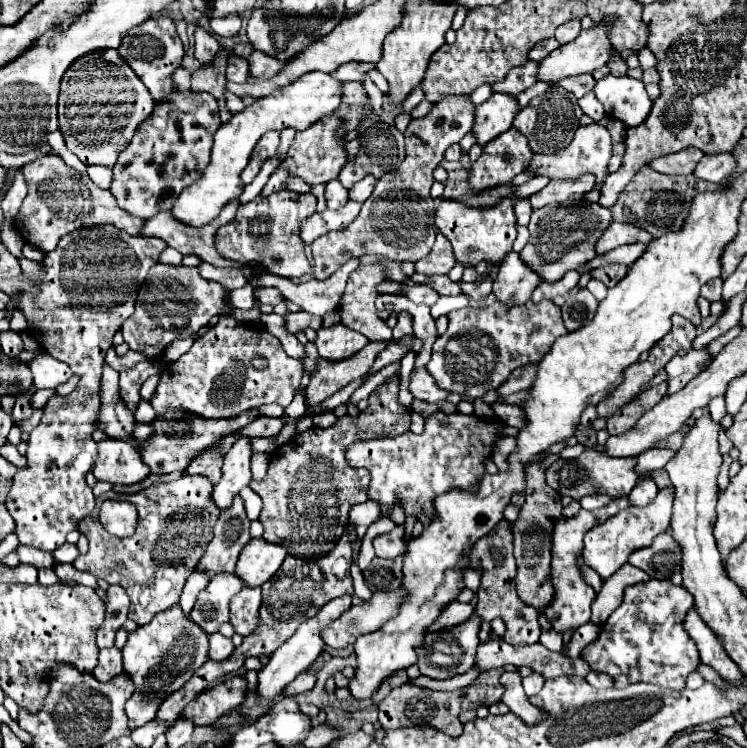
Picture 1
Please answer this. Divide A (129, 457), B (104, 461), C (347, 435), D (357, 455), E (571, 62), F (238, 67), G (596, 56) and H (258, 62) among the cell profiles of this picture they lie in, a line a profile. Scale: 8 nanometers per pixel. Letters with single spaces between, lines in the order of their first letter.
A B
C
D
E G
F
H

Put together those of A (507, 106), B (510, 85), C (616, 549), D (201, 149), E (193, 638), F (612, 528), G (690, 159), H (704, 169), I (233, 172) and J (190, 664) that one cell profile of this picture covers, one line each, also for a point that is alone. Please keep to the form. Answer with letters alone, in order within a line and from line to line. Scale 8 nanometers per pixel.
A
B
C F
D
E J
G
H
I

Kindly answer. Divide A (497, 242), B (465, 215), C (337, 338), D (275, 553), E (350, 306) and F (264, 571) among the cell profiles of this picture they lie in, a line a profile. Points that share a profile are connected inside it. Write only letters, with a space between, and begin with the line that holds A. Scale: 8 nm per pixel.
A B
C
D F
E

